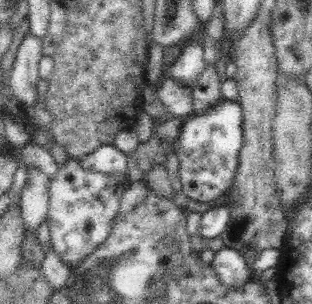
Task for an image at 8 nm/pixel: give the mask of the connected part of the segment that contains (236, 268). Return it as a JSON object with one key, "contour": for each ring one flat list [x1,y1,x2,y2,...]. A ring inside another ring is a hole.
{"contour":[[222,247,216,252,211,265,220,278,220,283,227,288,242,288,248,281,255,279,243,256,228,247]]}

